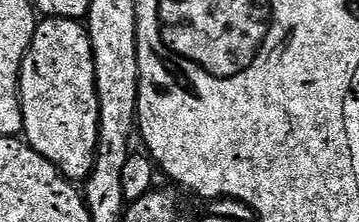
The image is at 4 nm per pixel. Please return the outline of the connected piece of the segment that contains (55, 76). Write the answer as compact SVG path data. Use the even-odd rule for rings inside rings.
M61 16L37 23L34 38L20 67L23 139L73 182L88 179L96 161L100 115L94 74L94 54L87 27Z

